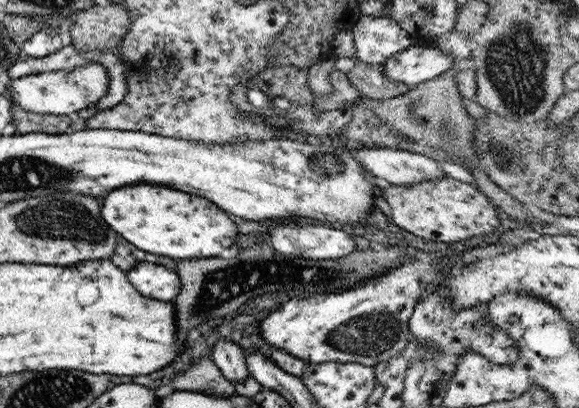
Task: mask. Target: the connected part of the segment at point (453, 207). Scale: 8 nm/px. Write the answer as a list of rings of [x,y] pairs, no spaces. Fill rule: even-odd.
[[[446,178],[442,181],[422,181],[416,185],[393,185],[380,188],[380,197],[390,205],[388,218],[416,237],[440,243],[454,243],[476,235],[496,234],[498,212],[490,198],[472,184]]]

